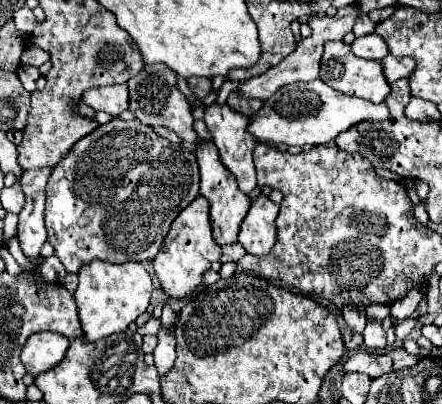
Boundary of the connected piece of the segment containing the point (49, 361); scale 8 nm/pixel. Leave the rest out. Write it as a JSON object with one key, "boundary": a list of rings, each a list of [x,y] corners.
{"boundary":[[[49,330],[37,332],[27,338],[21,350],[21,362],[29,374],[37,376],[57,366],[65,358],[69,344],[69,338],[65,338],[63,334],[55,334]]]}

